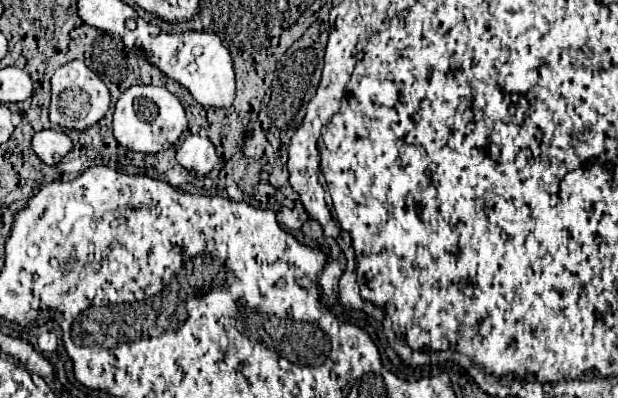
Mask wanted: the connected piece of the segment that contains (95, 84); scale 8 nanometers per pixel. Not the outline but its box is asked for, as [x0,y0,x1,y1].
[50,60,110,130]

